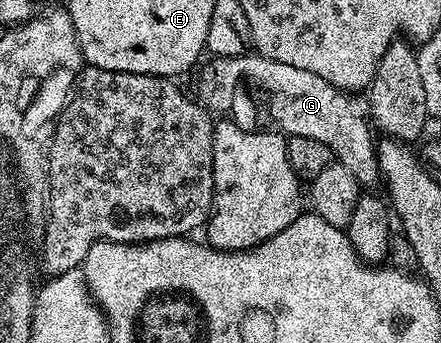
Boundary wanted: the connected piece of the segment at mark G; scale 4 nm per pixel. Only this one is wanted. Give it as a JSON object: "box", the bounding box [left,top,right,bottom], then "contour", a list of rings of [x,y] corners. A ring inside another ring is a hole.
{"box":[195,51,381,187],"contour":[[[248,51],[243,55],[235,55],[234,58],[222,58],[213,56],[199,68],[199,75],[196,81],[195,96],[200,105],[211,114],[224,115],[229,112],[229,95],[234,89],[241,86],[244,77],[252,79],[258,83],[268,95],[268,113],[272,117],[274,124],[285,136],[298,136],[313,138],[314,141],[321,141],[328,149],[332,151],[333,158],[350,169],[350,173],[362,187],[378,183],[381,180],[380,166],[377,163],[376,137],[373,137],[373,128],[369,120],[361,113],[356,111],[349,94],[340,91],[330,85],[322,77],[309,73],[306,69],[295,68],[294,65],[285,65],[280,61],[274,61],[261,55],[257,51]]]}

